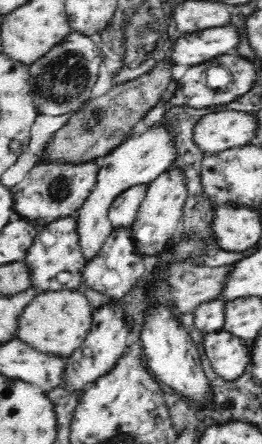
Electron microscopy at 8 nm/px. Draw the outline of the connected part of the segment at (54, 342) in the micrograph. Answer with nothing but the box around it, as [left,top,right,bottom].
[16,289,93,358]

